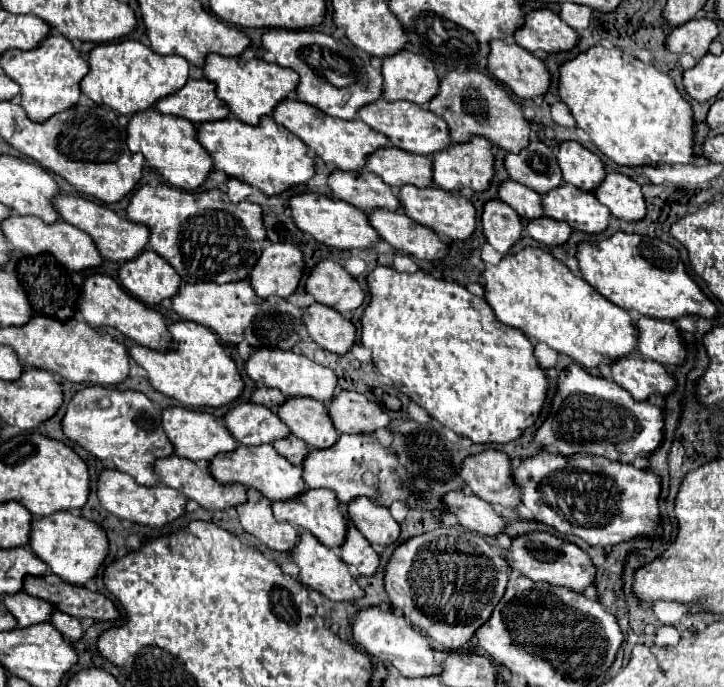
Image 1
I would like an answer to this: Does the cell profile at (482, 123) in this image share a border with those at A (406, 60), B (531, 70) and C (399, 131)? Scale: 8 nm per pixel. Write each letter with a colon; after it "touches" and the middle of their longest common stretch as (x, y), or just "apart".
A: touches (434, 95)
B: touches (496, 79)
C: touches (443, 119)

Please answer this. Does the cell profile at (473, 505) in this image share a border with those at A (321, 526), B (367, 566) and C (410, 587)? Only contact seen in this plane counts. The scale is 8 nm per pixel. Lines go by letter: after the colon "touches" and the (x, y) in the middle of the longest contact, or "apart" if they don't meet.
A: apart
B: apart
C: touches (474, 532)

